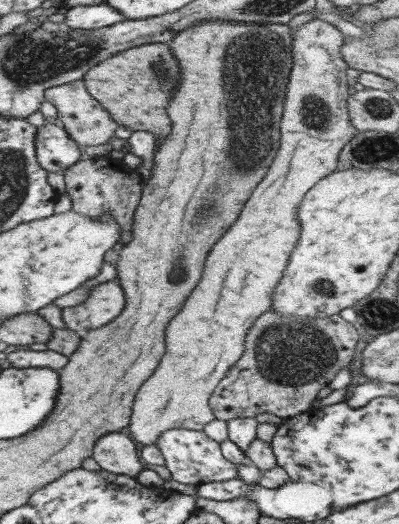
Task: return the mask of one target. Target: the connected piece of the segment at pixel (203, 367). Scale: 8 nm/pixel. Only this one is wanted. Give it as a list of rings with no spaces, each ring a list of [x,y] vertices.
[[[313,19],[308,21],[305,25],[298,26],[298,28],[294,30],[294,65],[285,100],[285,111],[283,112],[281,122],[281,147],[278,156],[276,156],[276,162],[274,162],[274,166],[270,168],[266,180],[262,180],[262,184],[258,186],[258,192],[252,196],[250,204],[246,204],[246,210],[244,210],[244,214],[238,218],[238,224],[232,226],[232,236],[226,234],[226,236],[214,246],[214,252],[208,256],[204,276],[202,276],[198,287],[192,292],[192,295],[189,296],[189,300],[186,301],[183,310],[169,322],[169,327],[167,328],[166,354],[163,356],[160,366],[151,378],[142,385],[141,390],[138,392],[133,408],[133,418],[128,428],[128,432],[132,435],[133,439],[142,443],[142,446],[152,446],[152,444],[157,446],[158,440],[160,440],[167,431],[176,428],[203,431],[210,422],[217,419],[216,414],[214,414],[214,409],[210,406],[210,398],[212,398],[214,391],[220,386],[221,380],[225,379],[228,372],[232,370],[233,365],[245,354],[246,335],[249,334],[250,329],[254,326],[254,323],[257,322],[258,317],[264,315],[265,312],[269,311],[272,307],[273,301],[275,300],[275,293],[277,292],[278,286],[281,284],[282,278],[284,278],[284,274],[286,274],[288,264],[290,264],[290,256],[293,255],[294,248],[297,247],[298,240],[300,240],[302,236],[301,217],[299,216],[302,201],[309,195],[309,191],[312,188],[315,188],[323,179],[330,176],[330,174],[338,171],[339,158],[344,151],[344,147],[359,132],[350,118],[348,108],[350,86],[352,85],[349,79],[350,65],[348,61],[346,61],[344,53],[342,53],[342,48],[347,43],[347,37],[348,36],[338,29],[334,23],[323,21],[322,19]]]

